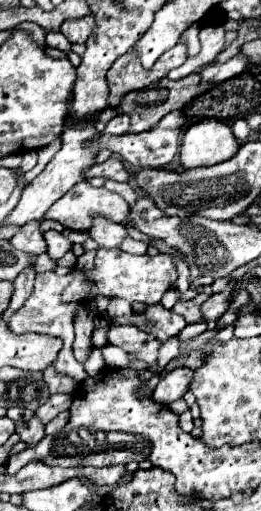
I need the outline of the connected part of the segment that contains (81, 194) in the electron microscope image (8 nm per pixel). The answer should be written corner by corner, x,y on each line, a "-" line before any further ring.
83,180
47,210
45,220
57,220
71,230
89,230
93,210
107,220
123,222
129,214
129,204
119,194
113,194
107,188
93,188

